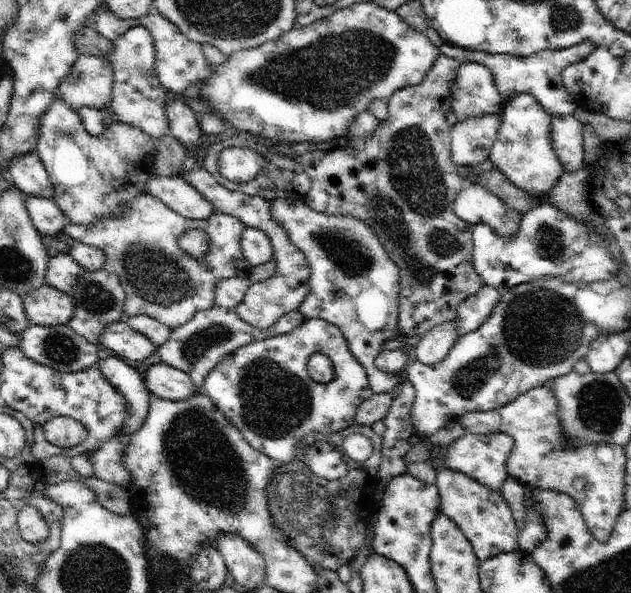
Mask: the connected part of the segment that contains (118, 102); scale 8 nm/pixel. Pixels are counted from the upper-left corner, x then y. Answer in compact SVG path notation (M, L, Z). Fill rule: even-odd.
M135 25L114 42L114 50L109 55L113 67L113 88L111 102L107 108L79 109L78 115L84 129L94 137L99 136L110 124L116 122L139 127L151 138L159 138L169 133L165 112L164 96L168 92L162 87L154 69L155 49L153 37L145 27Z

